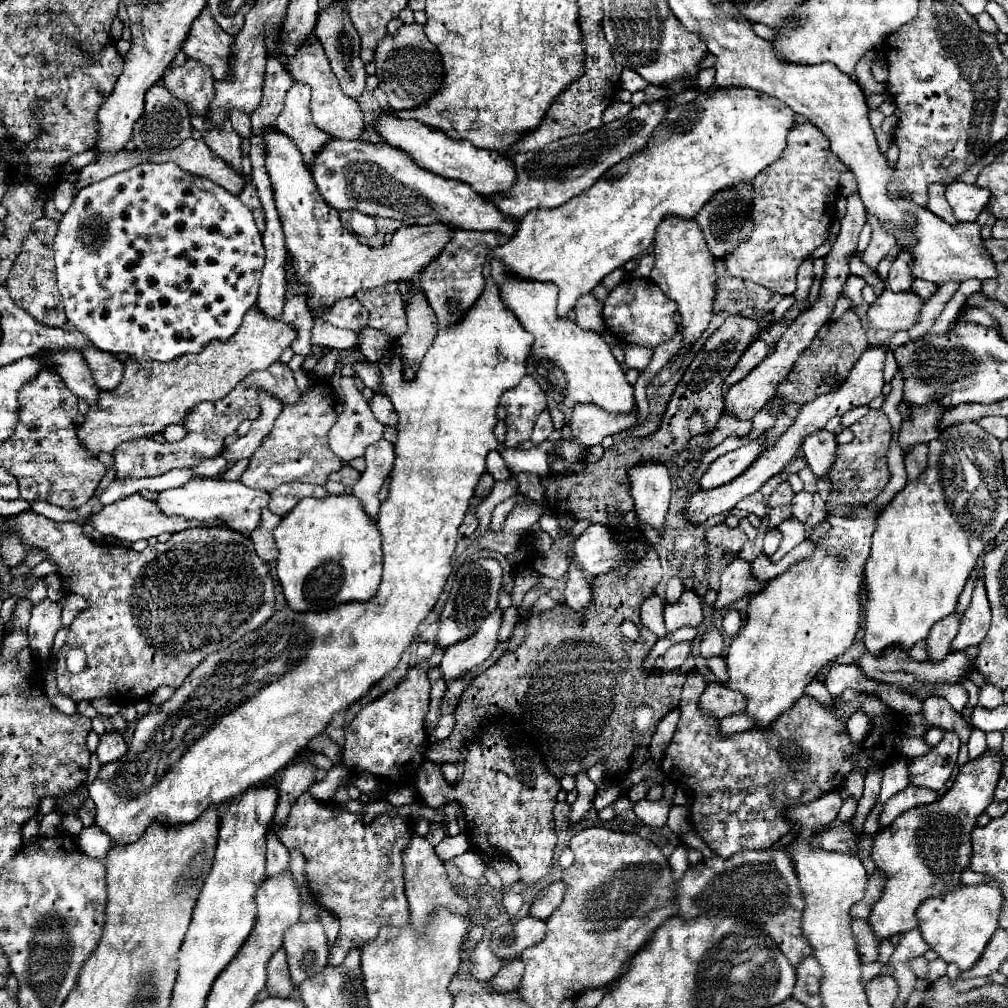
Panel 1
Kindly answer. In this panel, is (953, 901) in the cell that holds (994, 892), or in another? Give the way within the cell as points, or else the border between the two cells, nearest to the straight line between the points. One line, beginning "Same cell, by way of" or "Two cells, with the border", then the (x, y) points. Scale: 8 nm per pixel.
Same cell, by way of (973, 896)

